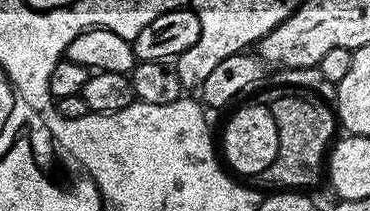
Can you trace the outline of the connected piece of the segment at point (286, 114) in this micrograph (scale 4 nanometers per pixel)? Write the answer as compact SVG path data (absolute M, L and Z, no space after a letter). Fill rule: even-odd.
M286 94L275 102L269 103L272 116L276 120L278 143L276 144L276 160L264 168L260 175L270 188L278 192L306 192L318 181L323 181L324 167L328 162L330 147L335 141L336 114L322 102L314 98L301 98L298 94Z

